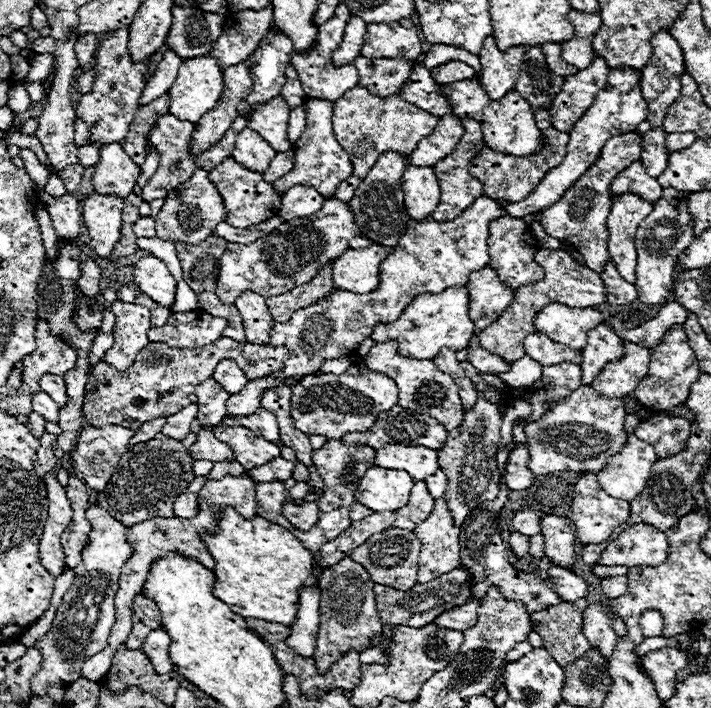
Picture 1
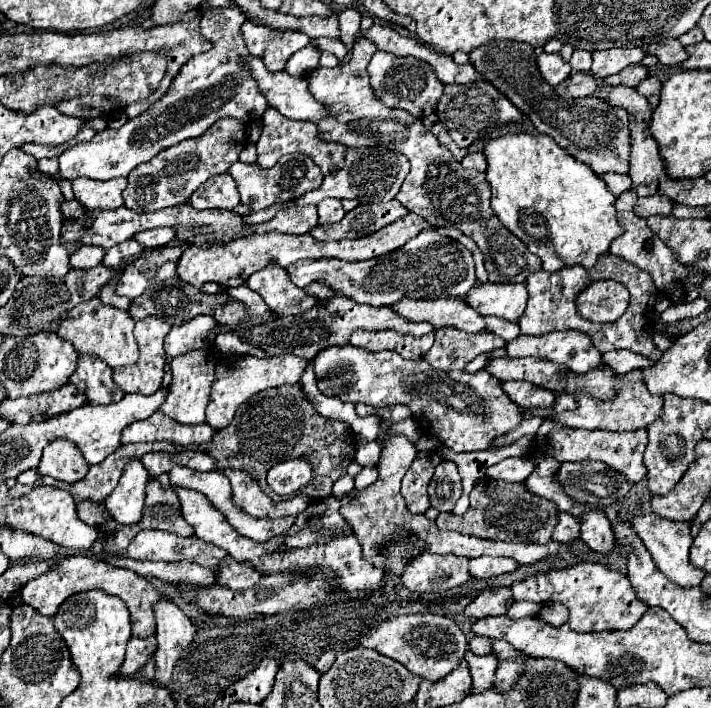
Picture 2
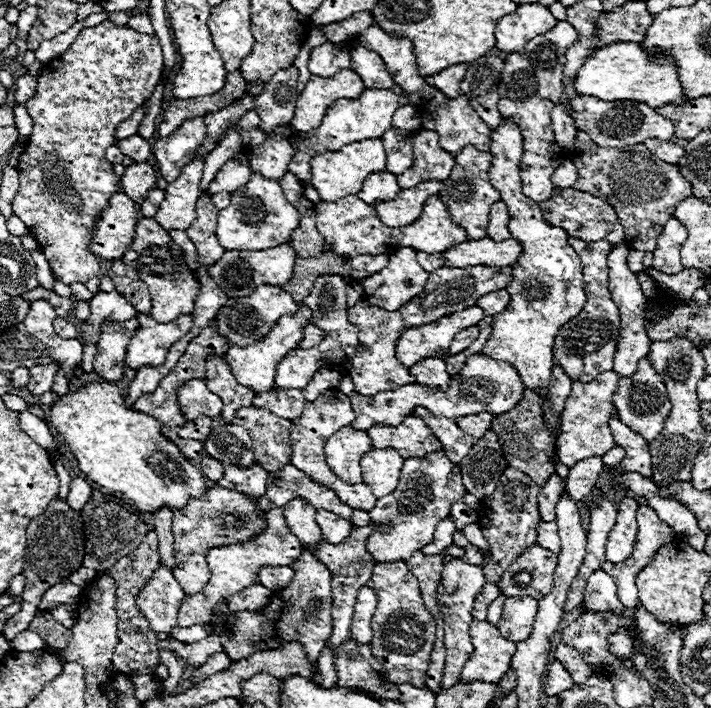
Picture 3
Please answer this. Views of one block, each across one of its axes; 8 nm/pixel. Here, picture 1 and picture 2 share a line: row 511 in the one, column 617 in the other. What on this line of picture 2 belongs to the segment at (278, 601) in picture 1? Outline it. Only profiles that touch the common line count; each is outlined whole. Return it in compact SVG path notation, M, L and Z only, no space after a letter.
M516 132L500 138L490 138L482 142L482 154L488 160L486 182L492 190L494 214L514 236L518 236L528 246L528 250L532 250L542 260L544 270L554 272L568 264L580 264L590 270L596 258L608 252L610 242L622 234L614 210L616 196L608 190L606 182L576 162L564 148L556 146L550 136L540 132Z

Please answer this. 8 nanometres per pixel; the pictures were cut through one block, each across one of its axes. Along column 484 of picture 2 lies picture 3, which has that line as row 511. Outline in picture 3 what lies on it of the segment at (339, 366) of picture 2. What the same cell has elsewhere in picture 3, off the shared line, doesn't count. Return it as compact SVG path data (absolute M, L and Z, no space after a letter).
M432 452L430 456L426 458L408 458L404 460L404 466L402 466L402 476L400 476L400 484L398 488L390 494L390 496L384 496L382 500L378 498L376 500L376 506L374 510L370 512L370 518L374 524L380 524L380 522L386 522L392 526L392 532L390 534L380 534L380 532L374 532L370 538L368 538L368 552L378 560L408 560L416 550L424 548L426 544L430 544L432 540L432 534L434 534L434 526L438 520L446 518L450 514L450 506L460 502L464 498L464 486L462 486L462 480L460 480L460 468L450 462L446 458L444 452Z

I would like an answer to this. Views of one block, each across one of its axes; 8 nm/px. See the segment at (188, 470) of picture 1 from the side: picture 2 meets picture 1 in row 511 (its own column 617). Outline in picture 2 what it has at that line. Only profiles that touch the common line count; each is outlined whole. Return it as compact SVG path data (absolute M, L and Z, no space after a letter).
M490 42L492 46L480 46L470 54L470 62L476 70L484 74L488 82L494 84L506 98L530 116L538 132L544 132L554 138L554 142L564 148L574 160L586 164L598 176L606 172L628 174L630 158L630 128L628 112L620 106L612 106L604 98L586 96L586 98L560 98L554 94L554 88L548 86L536 68L534 48L520 42Z

